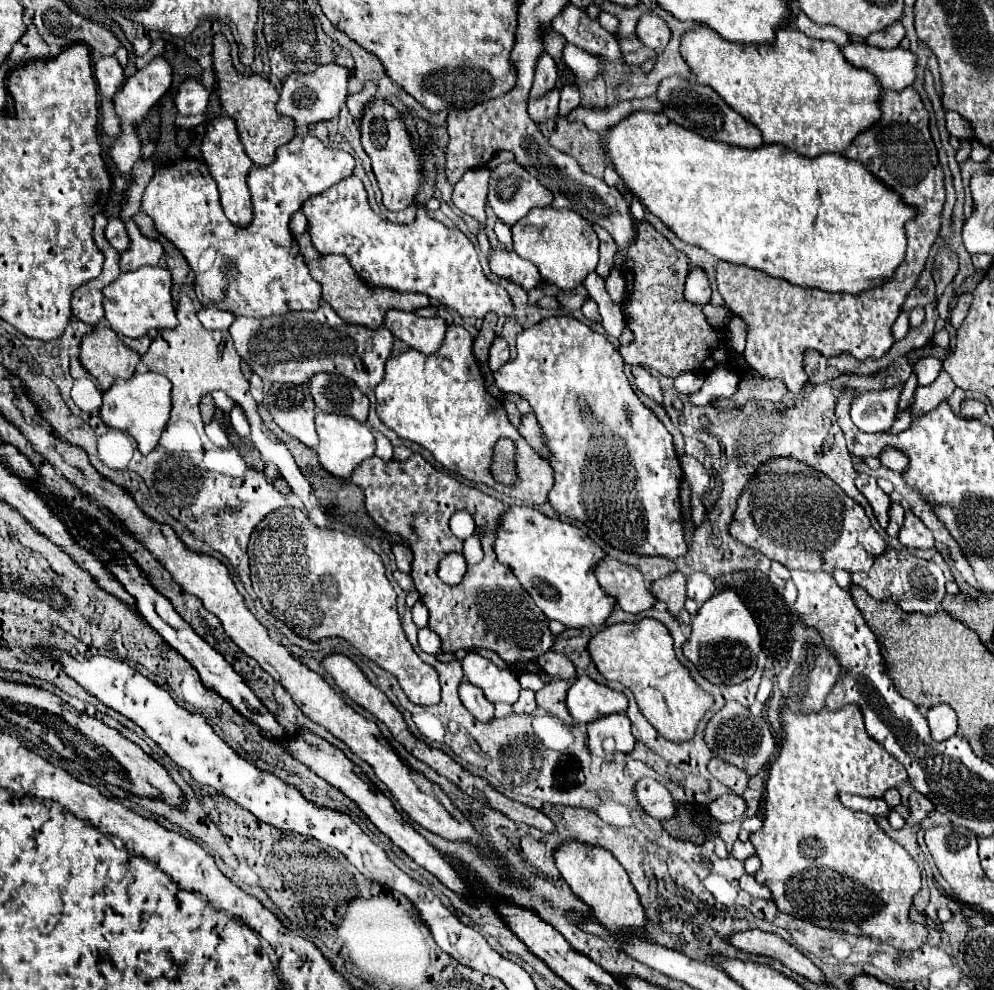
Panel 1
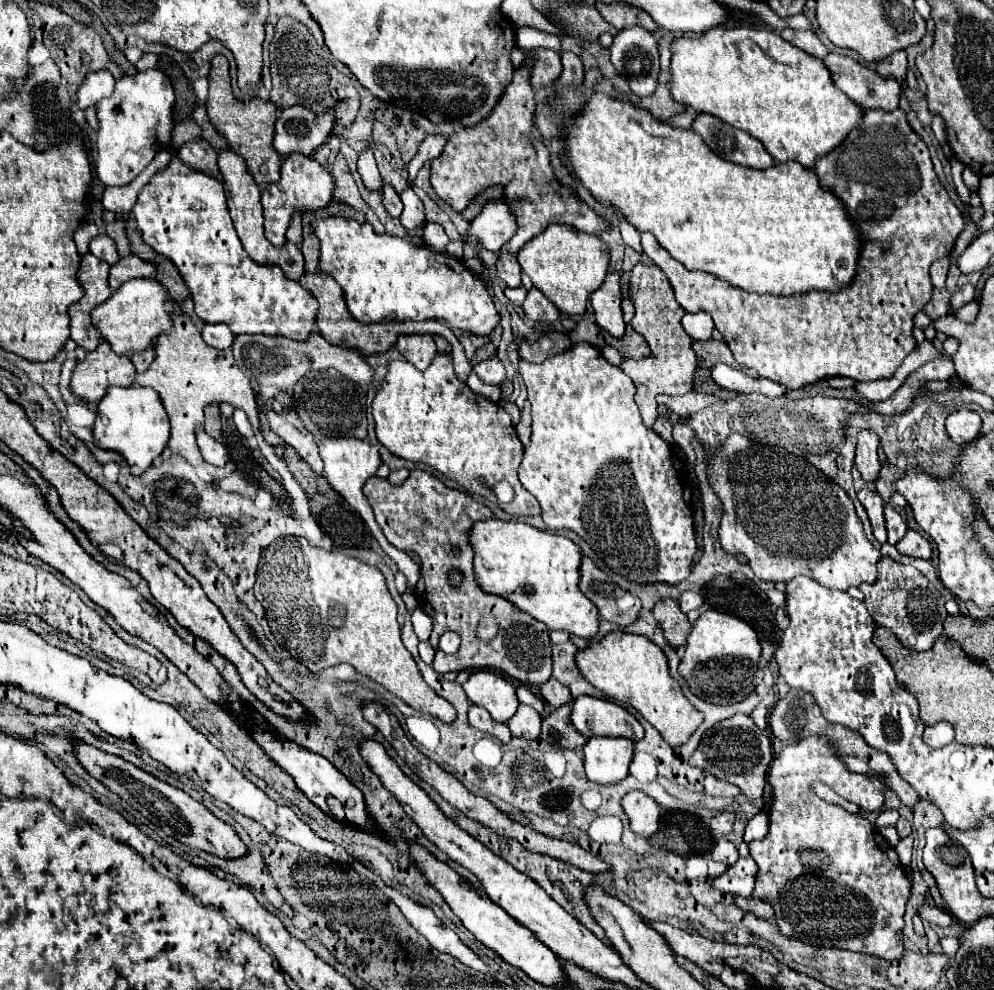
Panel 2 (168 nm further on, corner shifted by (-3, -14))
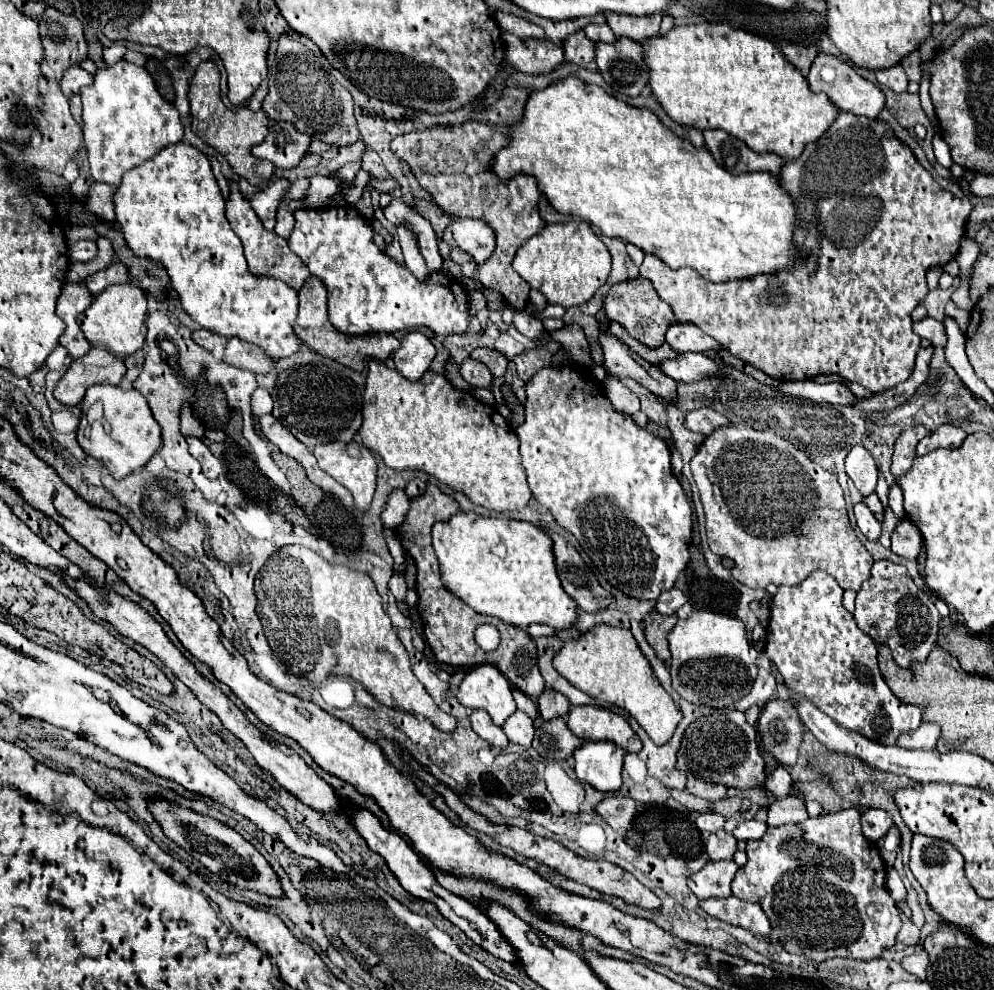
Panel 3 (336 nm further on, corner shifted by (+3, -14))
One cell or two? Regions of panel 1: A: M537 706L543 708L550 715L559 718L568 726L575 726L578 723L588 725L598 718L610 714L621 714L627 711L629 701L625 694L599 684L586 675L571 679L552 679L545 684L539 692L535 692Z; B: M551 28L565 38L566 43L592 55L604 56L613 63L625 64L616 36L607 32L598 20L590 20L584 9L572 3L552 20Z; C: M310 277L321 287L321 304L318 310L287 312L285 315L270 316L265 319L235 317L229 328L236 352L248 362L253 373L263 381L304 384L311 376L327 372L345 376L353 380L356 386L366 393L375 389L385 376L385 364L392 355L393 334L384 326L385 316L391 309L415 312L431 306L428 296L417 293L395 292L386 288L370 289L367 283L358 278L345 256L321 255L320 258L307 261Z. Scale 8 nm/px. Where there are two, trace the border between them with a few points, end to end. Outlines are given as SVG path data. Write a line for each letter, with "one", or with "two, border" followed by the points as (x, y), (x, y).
A: two, border (573, 680), (567, 690), (565, 704), (571, 717), (577, 723)
B: one
C: two, border (321, 301), (325, 301), (347, 323), (371, 328), (383, 325)

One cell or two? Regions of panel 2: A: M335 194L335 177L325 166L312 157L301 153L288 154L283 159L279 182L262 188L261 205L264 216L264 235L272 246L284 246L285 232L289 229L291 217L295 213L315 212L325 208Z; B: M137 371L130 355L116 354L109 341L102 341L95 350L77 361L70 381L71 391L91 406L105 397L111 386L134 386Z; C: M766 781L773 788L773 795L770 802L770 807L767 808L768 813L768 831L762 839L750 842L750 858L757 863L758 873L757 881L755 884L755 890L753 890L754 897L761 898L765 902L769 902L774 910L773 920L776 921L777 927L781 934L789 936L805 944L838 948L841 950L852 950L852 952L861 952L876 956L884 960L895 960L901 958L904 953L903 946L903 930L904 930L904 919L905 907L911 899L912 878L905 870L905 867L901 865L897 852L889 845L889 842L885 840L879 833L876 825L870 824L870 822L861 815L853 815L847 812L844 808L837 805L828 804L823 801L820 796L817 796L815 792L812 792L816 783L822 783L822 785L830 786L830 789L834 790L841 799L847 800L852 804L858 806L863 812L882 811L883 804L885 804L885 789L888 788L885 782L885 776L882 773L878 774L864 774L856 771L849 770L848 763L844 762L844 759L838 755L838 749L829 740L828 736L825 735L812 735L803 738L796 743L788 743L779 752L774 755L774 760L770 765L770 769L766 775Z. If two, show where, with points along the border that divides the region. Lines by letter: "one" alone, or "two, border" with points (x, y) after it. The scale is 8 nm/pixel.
A: one
B: one
C: one

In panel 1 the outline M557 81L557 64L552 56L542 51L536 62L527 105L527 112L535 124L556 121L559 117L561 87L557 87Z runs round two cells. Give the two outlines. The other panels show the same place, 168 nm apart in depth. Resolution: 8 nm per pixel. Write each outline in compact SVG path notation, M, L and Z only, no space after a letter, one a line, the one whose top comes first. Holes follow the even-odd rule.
M542 51L536 62L532 89L529 97L541 98L549 93L551 88L557 87L558 71L554 58Z
M554 87L541 98L529 97L527 112L535 124L540 125L545 121L556 121L559 117L560 91L561 87Z

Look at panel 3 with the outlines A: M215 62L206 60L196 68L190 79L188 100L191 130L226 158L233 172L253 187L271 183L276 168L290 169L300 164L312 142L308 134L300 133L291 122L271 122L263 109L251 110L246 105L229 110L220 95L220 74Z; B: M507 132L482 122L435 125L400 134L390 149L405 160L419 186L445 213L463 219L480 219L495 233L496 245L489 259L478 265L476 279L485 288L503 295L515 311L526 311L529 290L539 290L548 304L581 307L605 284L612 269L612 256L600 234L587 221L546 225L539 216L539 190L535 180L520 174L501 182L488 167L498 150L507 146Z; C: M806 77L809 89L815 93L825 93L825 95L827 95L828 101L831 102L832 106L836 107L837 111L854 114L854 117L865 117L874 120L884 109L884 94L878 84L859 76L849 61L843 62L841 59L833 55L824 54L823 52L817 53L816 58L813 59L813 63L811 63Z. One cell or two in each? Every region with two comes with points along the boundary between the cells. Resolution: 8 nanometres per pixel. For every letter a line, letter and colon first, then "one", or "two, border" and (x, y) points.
A: two, border (271, 122), (265, 137), (250, 152), (258, 158), (270, 161), (276, 167)
B: two, border (546, 226), (529, 237), (516, 250), (511, 263), (512, 269), (531, 288)
C: one

